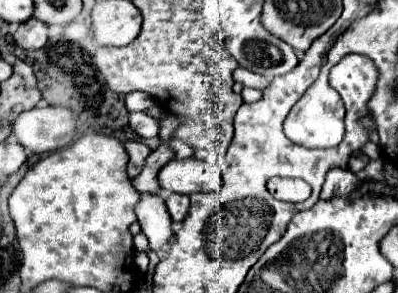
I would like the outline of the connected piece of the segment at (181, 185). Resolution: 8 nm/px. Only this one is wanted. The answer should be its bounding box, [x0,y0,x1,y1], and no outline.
[159,159,221,195]

